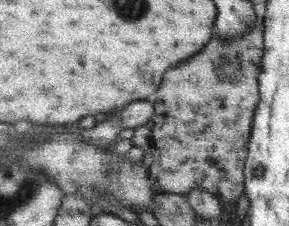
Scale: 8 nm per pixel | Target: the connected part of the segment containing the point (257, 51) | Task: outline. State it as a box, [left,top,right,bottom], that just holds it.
[150,16,264,203]

